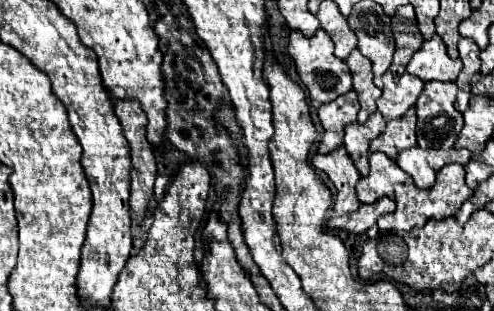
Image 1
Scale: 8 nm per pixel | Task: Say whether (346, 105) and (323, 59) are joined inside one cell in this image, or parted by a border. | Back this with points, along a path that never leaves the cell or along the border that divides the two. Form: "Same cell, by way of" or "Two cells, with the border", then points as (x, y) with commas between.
Two cells, with the border (321, 104), (334, 102), (338, 97), (343, 96), (343, 94), (348, 94), (352, 89)

